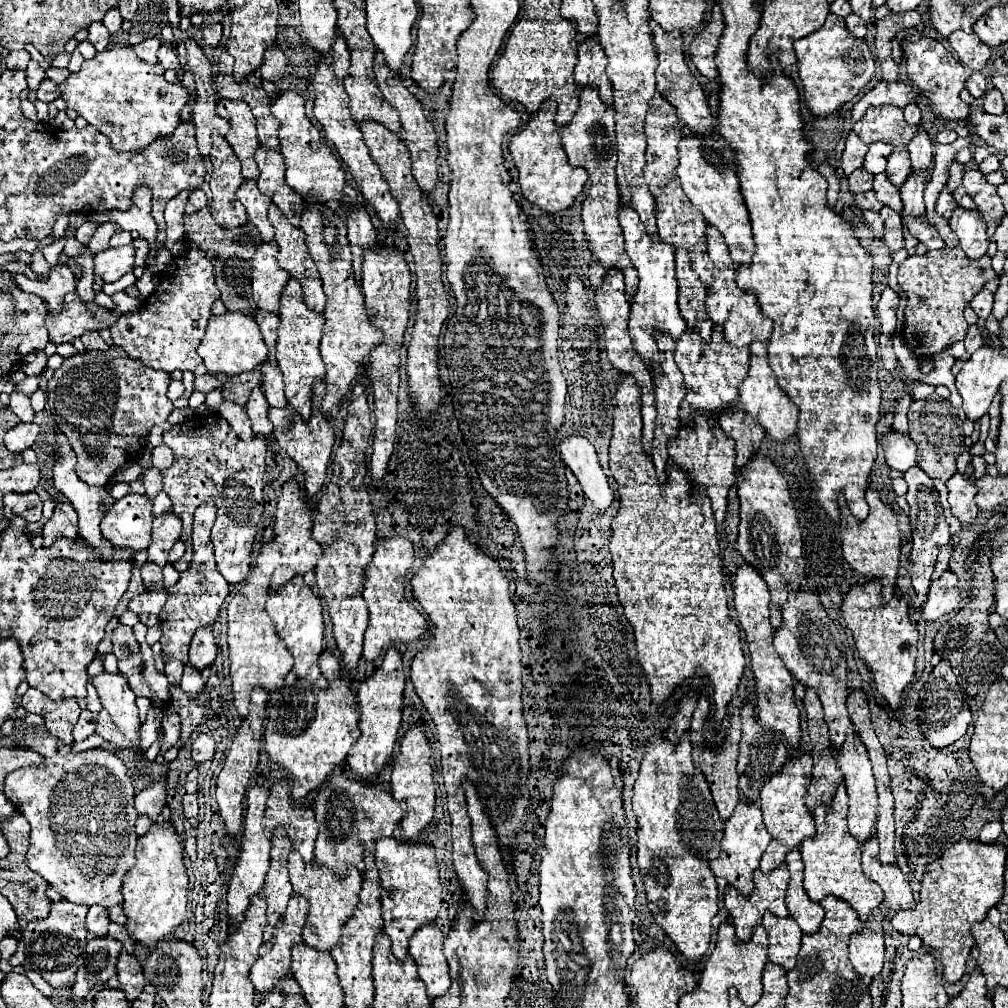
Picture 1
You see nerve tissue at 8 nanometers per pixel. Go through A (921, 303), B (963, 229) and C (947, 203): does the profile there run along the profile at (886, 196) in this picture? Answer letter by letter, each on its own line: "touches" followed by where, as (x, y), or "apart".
A: apart
B: apart
C: apart

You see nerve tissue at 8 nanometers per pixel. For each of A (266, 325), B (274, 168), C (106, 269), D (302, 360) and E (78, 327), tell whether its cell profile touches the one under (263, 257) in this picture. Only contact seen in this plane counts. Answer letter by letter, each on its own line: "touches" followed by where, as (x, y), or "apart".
A: touches (267, 310)
B: apart
C: apart
D: touches (280, 295)
E: apart

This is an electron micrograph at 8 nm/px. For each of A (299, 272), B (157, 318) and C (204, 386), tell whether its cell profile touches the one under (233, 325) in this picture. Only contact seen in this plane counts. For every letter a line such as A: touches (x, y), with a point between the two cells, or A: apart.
A: apart
B: touches (202, 338)
C: touches (216, 373)

